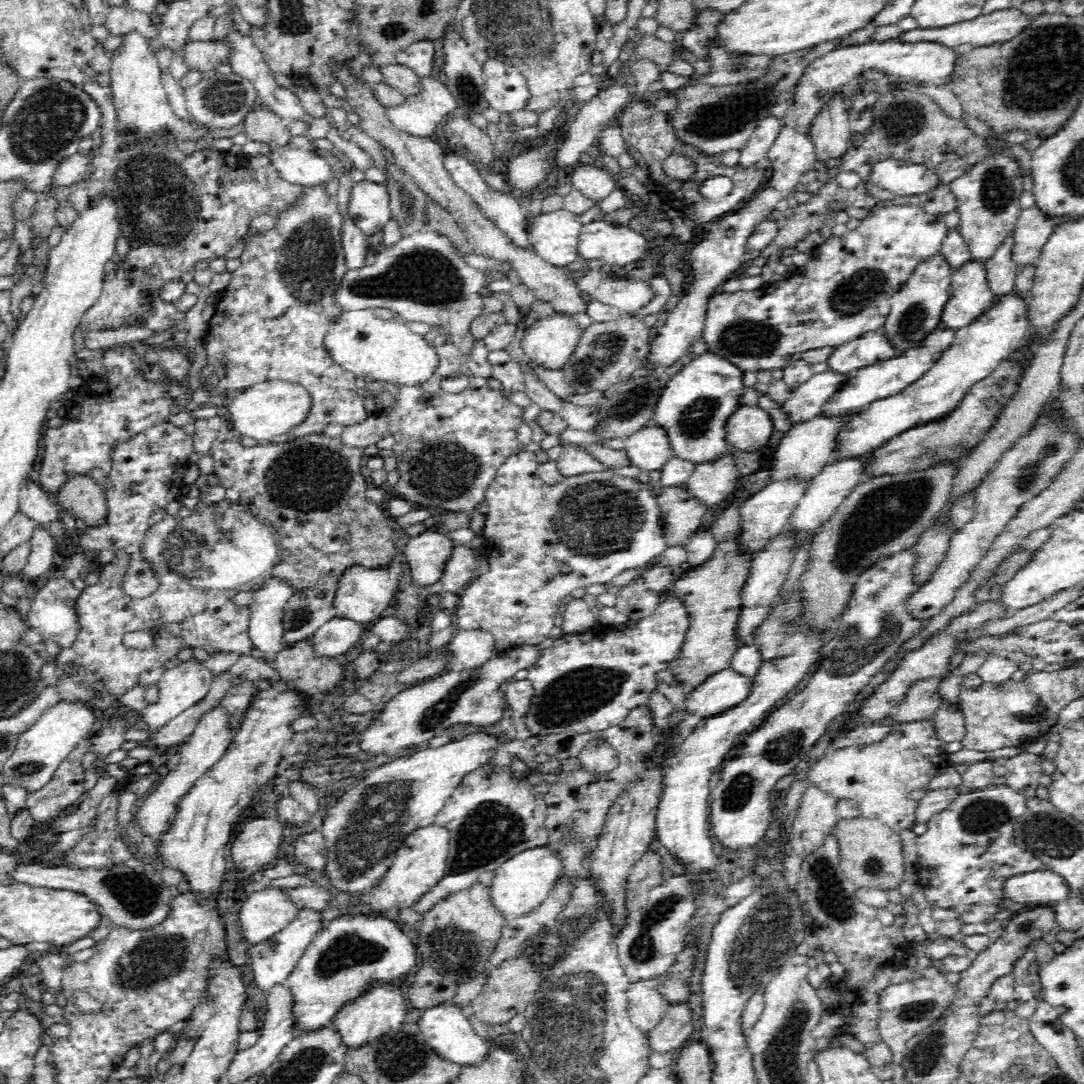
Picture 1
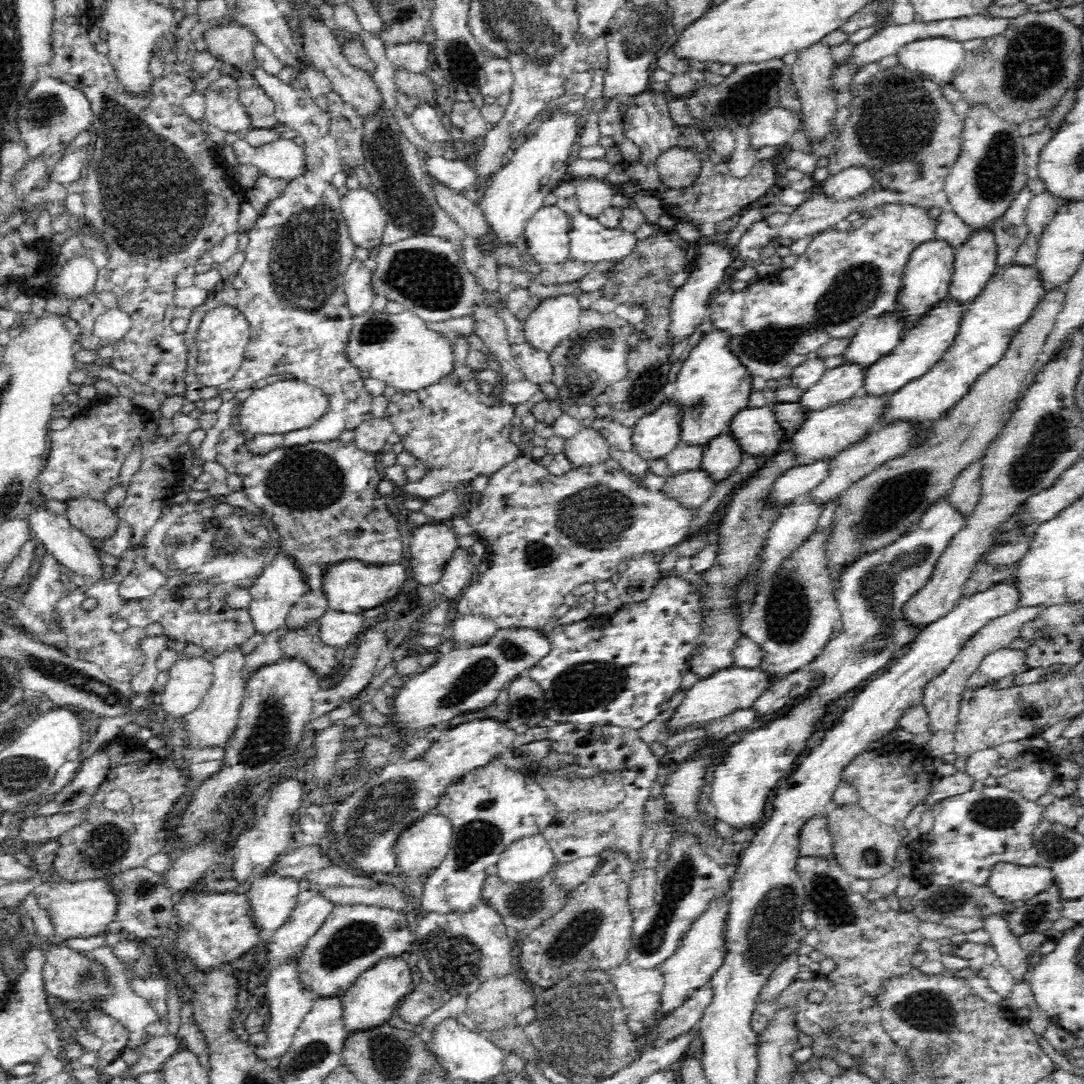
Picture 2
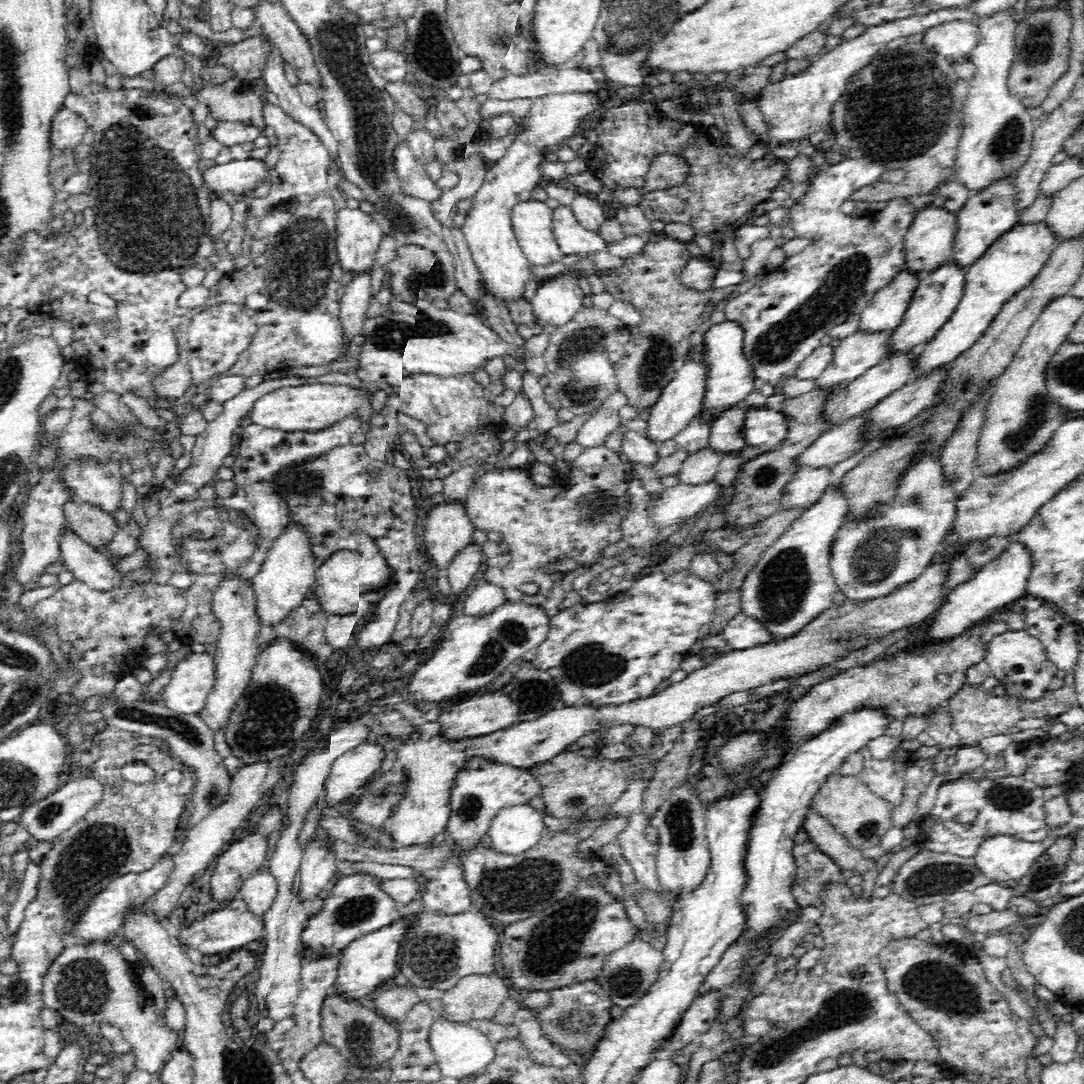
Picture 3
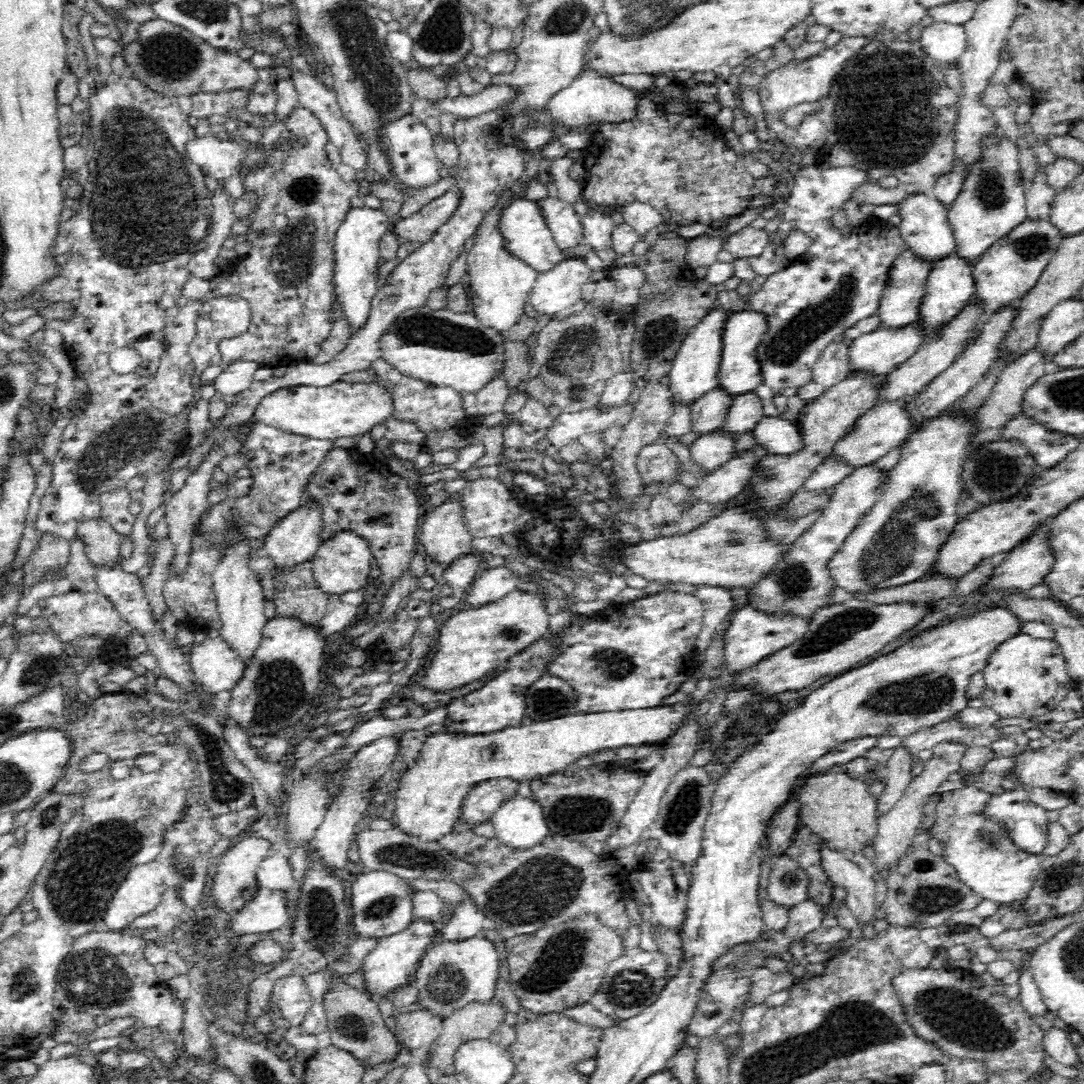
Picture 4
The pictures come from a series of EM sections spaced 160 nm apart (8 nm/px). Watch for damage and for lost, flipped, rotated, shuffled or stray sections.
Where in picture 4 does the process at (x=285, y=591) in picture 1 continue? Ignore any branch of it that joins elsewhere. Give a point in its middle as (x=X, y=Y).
(x=294, y=542)

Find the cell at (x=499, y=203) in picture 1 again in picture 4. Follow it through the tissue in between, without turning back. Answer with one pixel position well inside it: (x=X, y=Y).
(x=408, y=141)

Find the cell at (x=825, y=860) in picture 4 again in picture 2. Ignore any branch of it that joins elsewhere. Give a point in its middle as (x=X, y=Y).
(x=815, y=840)

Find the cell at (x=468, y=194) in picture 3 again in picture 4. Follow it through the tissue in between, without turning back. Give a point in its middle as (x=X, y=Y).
(x=414, y=233)

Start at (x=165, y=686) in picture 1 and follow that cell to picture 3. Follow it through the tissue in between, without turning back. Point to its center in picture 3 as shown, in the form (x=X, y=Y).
(x=193, y=679)

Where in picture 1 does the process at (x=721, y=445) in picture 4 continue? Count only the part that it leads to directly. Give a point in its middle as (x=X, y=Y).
(x=682, y=516)

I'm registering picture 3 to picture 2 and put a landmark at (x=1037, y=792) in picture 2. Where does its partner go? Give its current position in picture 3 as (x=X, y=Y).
(x=1039, y=779)

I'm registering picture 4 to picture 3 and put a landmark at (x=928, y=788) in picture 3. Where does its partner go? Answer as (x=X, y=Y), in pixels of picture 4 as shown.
(x=927, y=802)

